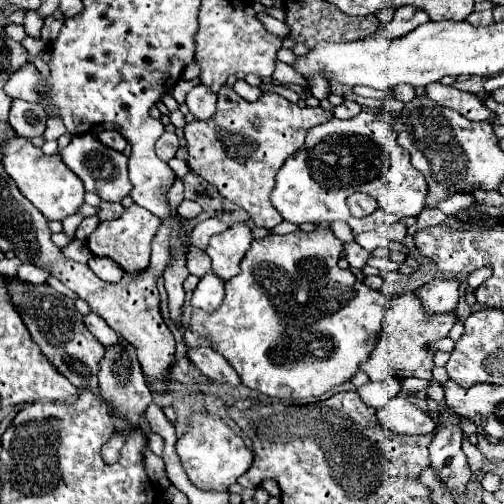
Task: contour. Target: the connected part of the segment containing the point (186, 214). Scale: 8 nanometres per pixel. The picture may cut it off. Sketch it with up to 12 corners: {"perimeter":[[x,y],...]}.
{"perimeter":[[188,201],[180,203],[178,215],[184,219],[202,213],[200,205]]}

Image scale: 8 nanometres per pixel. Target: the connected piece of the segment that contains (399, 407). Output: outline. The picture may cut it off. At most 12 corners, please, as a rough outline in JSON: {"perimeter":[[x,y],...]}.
{"perimeter":[[400,395],[376,417],[386,429],[412,435],[414,425],[436,425],[430,413]]}

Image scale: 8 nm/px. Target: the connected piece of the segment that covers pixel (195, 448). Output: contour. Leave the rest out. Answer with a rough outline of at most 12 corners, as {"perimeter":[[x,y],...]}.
{"perimeter":[[188,413],[176,453],[202,491],[228,491],[254,461],[218,413]]}

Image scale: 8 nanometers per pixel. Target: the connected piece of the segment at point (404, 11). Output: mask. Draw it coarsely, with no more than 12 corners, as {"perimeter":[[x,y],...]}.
{"perimeter":[[414,5],[396,9],[384,37],[402,37],[430,17]]}

